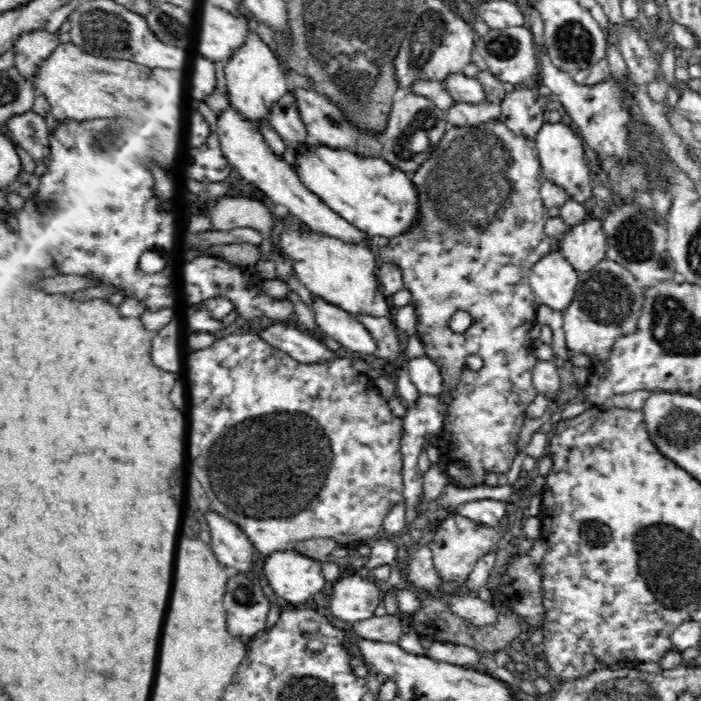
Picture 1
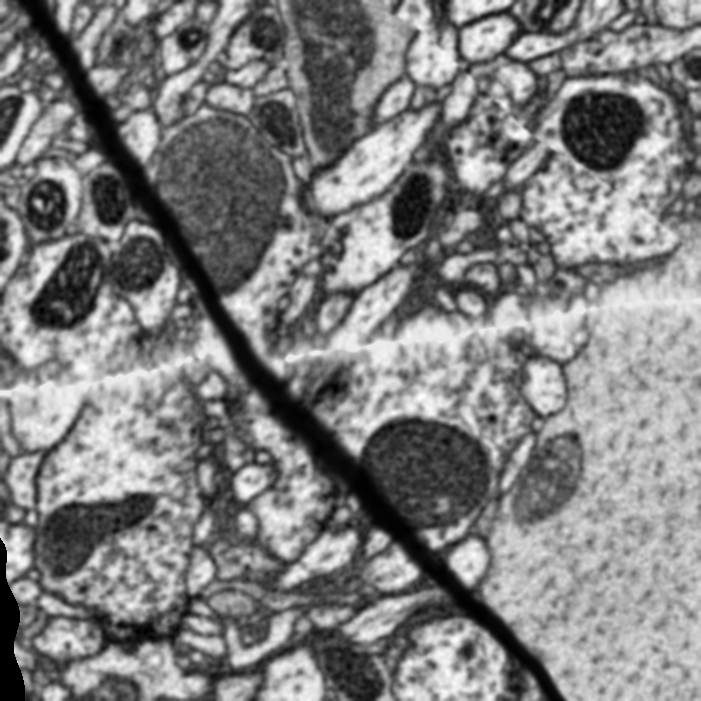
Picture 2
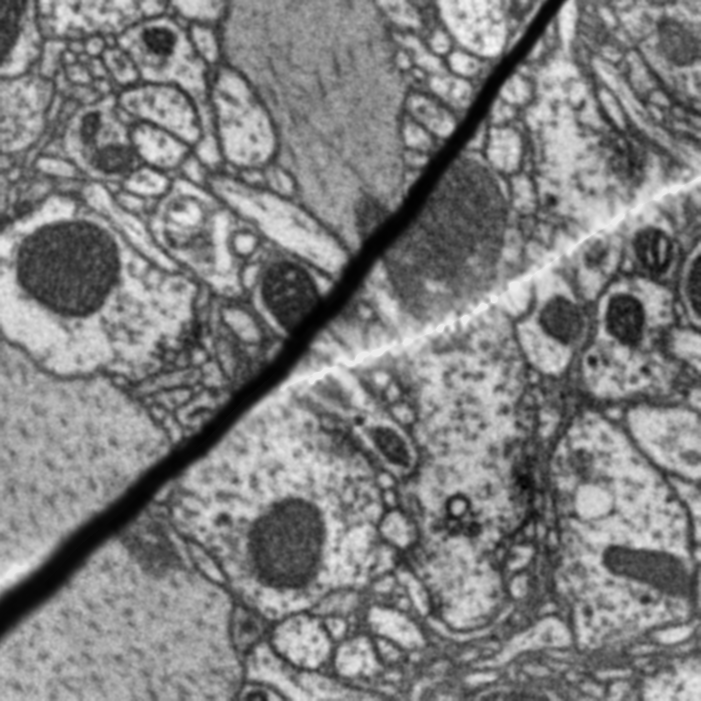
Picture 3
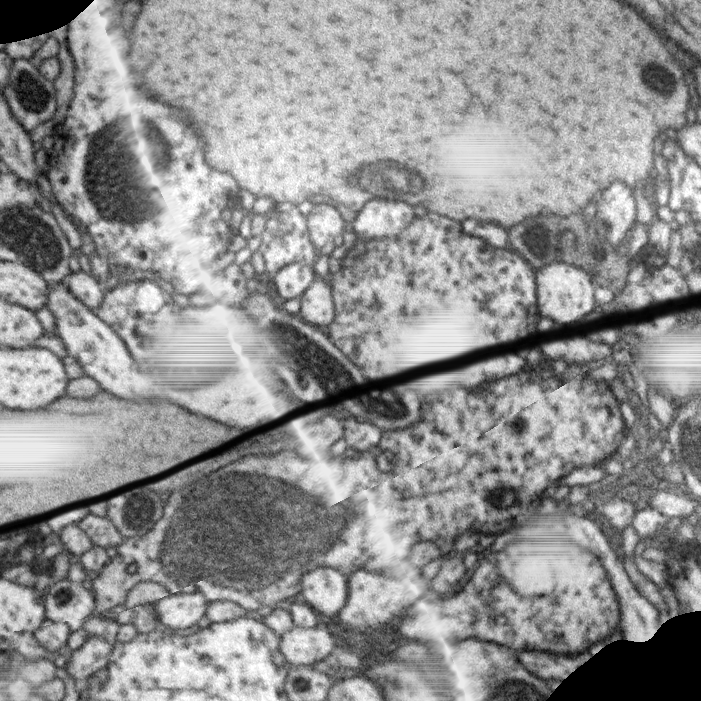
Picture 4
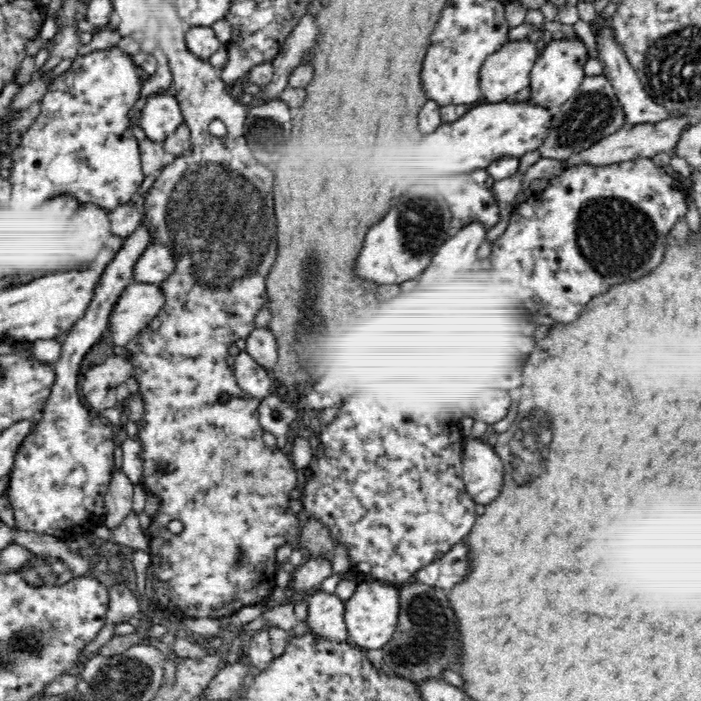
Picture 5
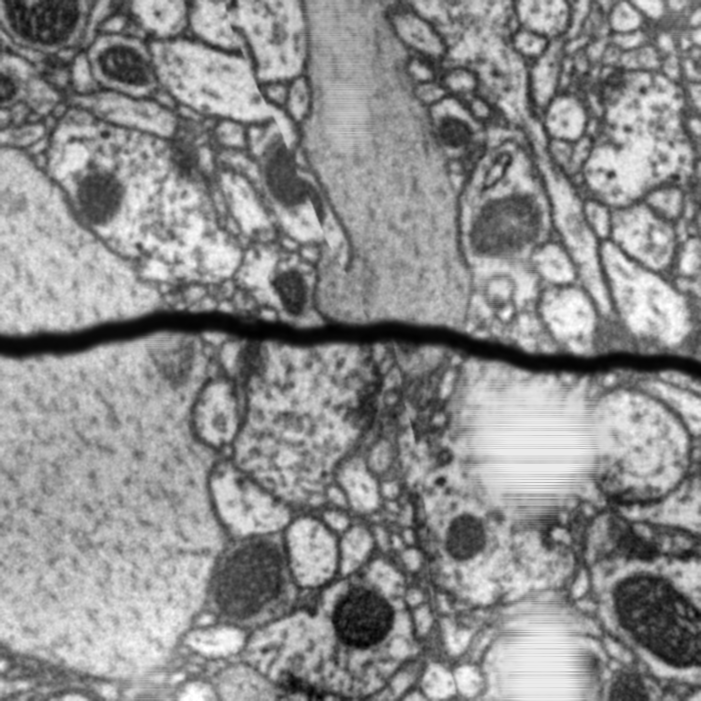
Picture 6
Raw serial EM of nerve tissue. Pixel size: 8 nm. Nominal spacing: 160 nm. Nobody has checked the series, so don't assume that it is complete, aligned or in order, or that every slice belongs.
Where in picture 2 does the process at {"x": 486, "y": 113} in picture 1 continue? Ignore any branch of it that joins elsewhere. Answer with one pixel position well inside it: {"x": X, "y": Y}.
{"x": 225, "y": 97}

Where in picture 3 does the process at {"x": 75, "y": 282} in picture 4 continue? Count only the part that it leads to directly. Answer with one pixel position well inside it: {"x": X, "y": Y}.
{"x": 146, "y": 181}

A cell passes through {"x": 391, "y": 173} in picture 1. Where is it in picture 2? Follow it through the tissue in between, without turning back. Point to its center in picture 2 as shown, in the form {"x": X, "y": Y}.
{"x": 366, "y": 172}

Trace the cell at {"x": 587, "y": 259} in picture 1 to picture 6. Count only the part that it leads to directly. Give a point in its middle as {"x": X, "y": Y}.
{"x": 649, "y": 241}

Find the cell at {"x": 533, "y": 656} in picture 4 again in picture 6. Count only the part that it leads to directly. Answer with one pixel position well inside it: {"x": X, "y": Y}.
{"x": 698, "y": 417}

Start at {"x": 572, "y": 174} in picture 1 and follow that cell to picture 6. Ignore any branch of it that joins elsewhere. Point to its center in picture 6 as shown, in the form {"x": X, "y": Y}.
{"x": 565, "y": 120}

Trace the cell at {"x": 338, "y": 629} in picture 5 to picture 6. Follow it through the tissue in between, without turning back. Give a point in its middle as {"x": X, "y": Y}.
{"x": 355, "y": 547}

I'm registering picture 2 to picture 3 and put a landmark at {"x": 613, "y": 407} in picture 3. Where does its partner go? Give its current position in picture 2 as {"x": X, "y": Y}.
{"x": 95, "y": 357}

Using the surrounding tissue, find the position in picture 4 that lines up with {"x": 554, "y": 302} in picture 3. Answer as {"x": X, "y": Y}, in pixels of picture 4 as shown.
{"x": 356, "y": 629}

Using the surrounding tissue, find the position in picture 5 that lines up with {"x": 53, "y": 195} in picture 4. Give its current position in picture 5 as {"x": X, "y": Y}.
{"x": 615, "y": 158}

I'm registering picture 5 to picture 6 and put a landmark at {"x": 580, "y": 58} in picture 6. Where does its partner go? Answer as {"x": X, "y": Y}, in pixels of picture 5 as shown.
{"x": 154, "y": 49}

